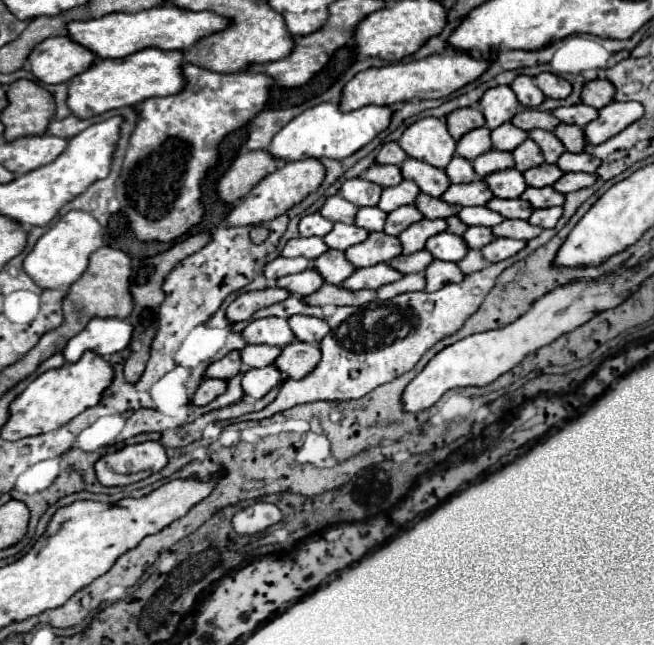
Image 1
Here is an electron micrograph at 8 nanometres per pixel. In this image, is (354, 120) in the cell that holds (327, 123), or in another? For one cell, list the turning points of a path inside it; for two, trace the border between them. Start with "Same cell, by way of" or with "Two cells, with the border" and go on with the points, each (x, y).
Same cell, by way of (340, 124)

